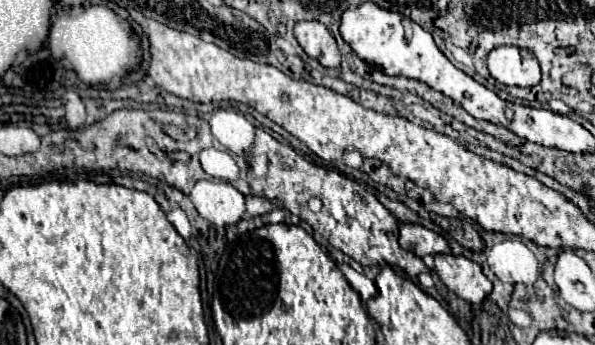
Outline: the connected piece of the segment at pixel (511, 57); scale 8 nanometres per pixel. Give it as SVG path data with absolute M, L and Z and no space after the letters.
M518 46L494 48L488 56L488 70L506 86L536 86L540 82L540 64L536 56L522 54L522 60L518 60Z

